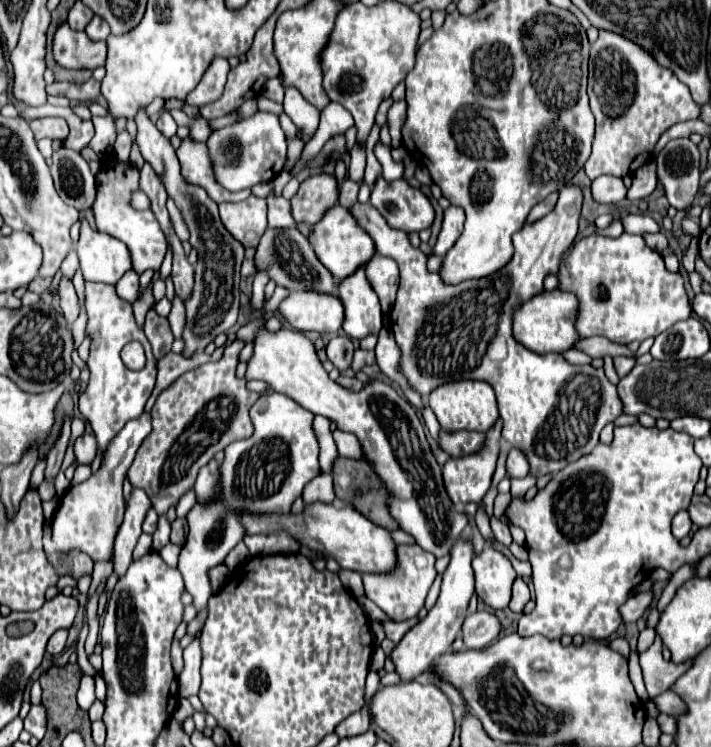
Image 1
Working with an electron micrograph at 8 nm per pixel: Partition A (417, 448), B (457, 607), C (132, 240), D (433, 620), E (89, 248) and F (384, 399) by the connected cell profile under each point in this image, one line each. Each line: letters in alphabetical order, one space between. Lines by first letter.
A F
B D
C
E

